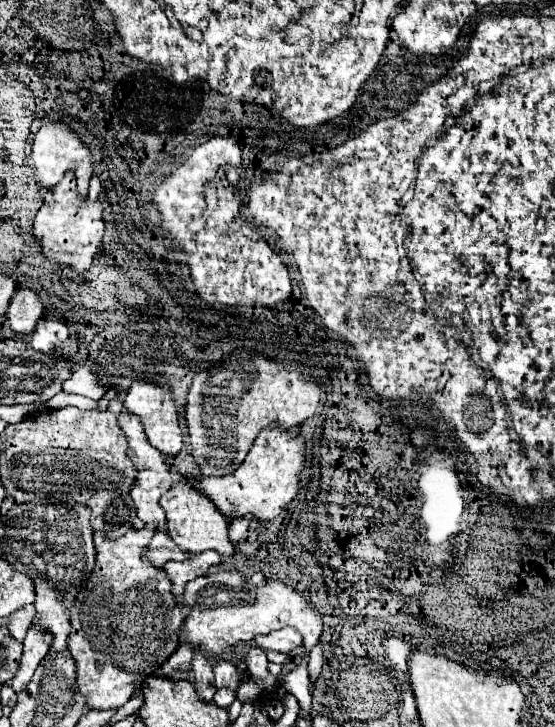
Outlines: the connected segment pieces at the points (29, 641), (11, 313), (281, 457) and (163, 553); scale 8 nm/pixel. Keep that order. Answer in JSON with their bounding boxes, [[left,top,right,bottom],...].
[[8,625,52,693],[6,285,44,337],[194,427,304,521],[142,531,190,567]]

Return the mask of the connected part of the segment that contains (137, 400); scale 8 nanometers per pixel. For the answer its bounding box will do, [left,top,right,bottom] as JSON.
[124,383,182,457]

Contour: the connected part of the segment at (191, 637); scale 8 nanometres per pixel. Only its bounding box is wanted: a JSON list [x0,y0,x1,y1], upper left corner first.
[178,571,322,655]

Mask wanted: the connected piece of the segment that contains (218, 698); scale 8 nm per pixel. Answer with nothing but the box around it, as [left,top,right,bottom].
[214,689,236,707]

